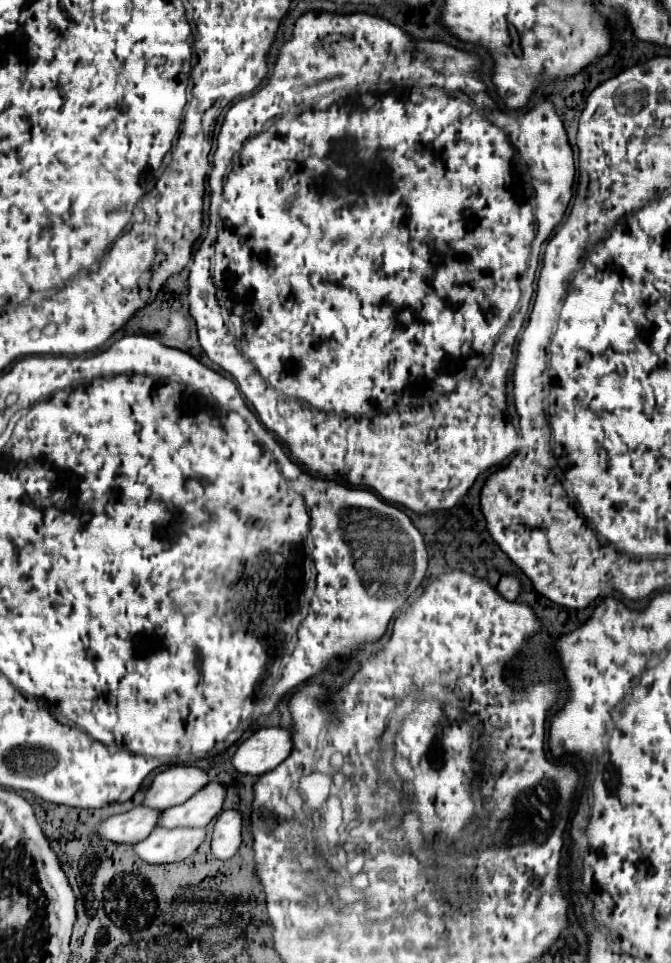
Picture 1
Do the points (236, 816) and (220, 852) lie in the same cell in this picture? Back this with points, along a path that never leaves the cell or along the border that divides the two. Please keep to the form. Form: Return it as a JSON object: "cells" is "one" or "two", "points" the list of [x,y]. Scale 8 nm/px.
{"cells":"one","points":[[230,834]]}

